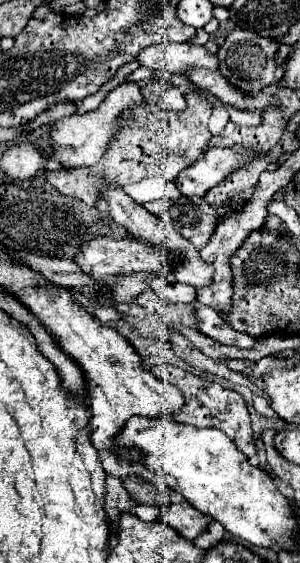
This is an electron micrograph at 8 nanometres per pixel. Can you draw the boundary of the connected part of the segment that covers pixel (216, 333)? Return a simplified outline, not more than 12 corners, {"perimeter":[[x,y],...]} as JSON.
{"perimeter":[[199,306],[199,332],[235,348],[259,338],[233,330],[213,308]]}

